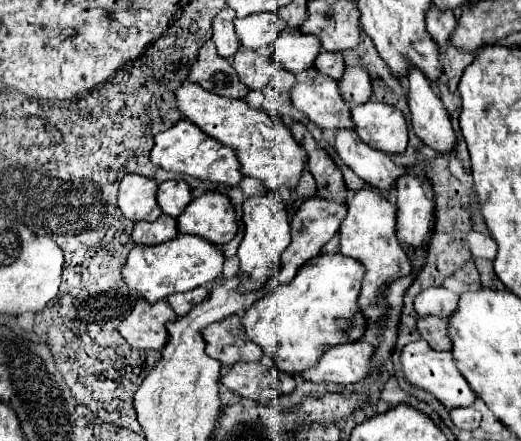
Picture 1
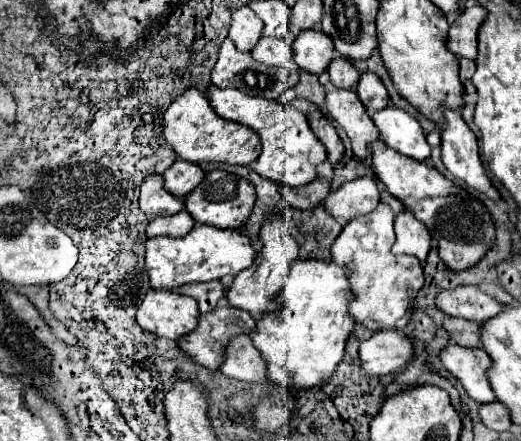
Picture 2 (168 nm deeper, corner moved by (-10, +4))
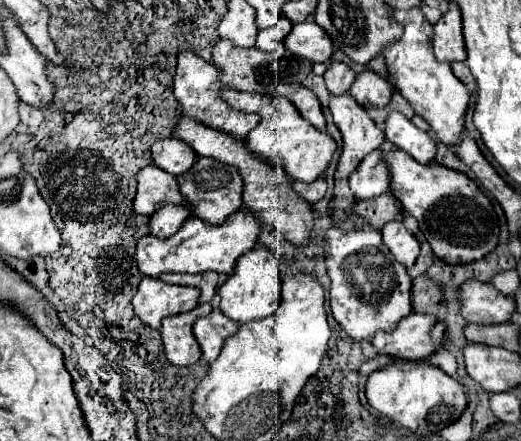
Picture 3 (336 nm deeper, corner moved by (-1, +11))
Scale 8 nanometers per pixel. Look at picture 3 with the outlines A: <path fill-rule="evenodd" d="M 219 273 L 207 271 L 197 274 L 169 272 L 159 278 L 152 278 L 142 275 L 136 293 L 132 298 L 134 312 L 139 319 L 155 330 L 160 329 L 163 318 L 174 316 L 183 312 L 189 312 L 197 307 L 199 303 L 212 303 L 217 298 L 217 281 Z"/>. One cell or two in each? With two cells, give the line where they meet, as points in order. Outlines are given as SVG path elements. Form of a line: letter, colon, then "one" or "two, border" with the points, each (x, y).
A: two, border (158, 278), (167, 283), (196, 287), (199, 291), (199, 302)

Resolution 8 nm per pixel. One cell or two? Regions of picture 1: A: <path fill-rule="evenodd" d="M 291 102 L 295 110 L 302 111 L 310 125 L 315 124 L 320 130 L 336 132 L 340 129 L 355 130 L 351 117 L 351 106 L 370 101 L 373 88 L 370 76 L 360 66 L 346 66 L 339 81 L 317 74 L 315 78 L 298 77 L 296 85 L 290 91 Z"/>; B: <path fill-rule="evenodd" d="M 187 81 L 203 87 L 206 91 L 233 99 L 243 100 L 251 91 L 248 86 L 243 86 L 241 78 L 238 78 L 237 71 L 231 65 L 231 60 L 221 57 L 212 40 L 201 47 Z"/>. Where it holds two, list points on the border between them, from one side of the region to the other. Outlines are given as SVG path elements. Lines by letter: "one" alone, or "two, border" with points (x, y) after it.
A: two, border (337, 81), (337, 89), (340, 96), (350, 106)
B: one

